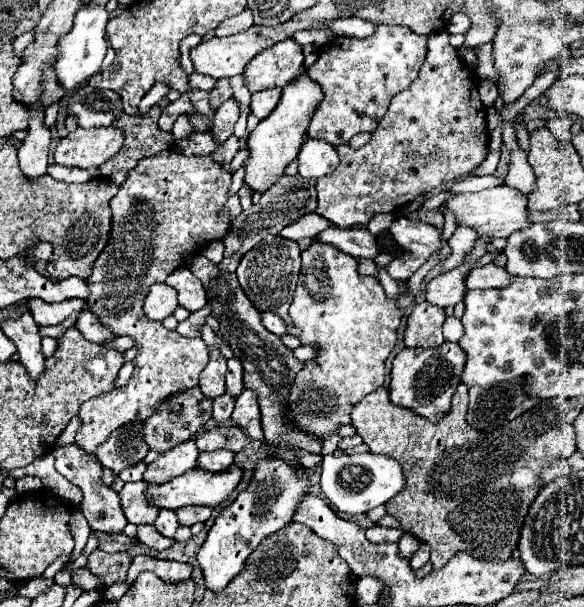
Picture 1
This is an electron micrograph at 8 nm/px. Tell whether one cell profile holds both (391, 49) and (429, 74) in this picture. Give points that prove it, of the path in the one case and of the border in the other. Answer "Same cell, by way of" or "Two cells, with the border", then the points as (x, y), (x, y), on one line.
Two cells, with the border (372, 132), (378, 128), (380, 121), (387, 113), (392, 99), (398, 93), (404, 92), (418, 78), (420, 69), (428, 54), (428, 36)

